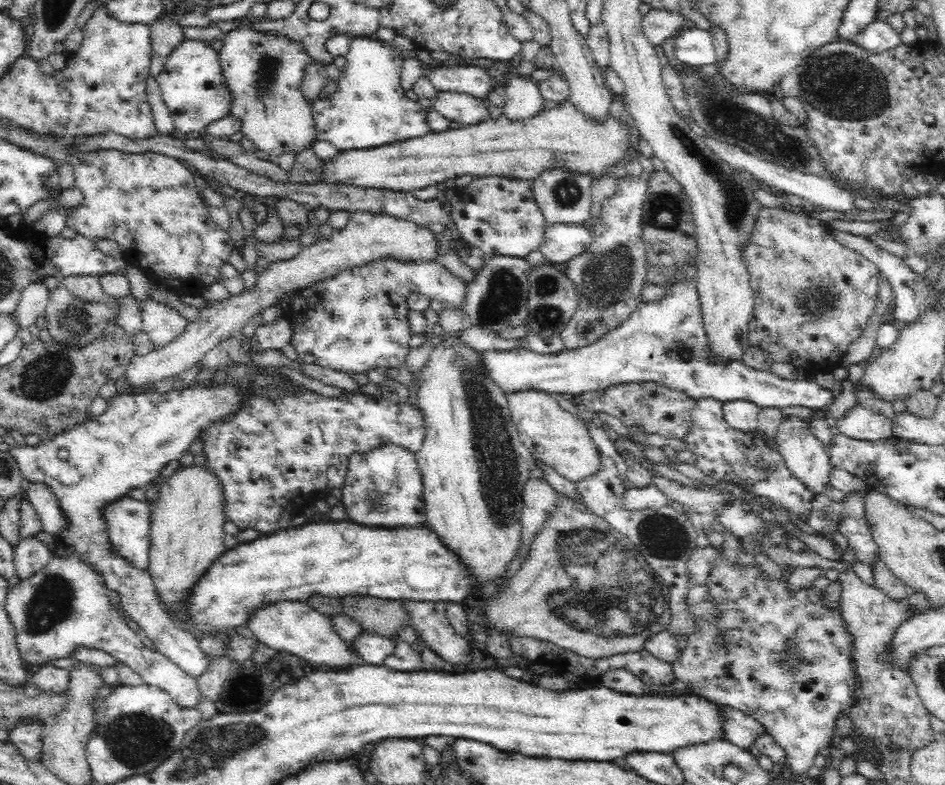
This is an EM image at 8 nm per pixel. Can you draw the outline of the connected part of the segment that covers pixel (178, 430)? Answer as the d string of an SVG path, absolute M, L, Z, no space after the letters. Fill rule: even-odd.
M194 383L188 388L172 389L159 393L154 389L149 392L133 392L119 394L108 399L102 414L74 426L66 432L57 434L54 438L42 440L35 446L19 446L9 448L8 454L18 463L23 478L30 482L41 482L50 487L58 499L58 506L63 516L63 527L56 533L54 548L49 549L51 558L77 558L90 570L95 572L106 586L106 590L118 592L122 610L138 624L141 636L149 638L157 651L170 658L181 670L190 677L204 674L209 658L204 656L198 646L198 640L184 627L176 625L162 607L154 584L147 571L134 569L122 558L108 537L108 521L106 521L106 506L118 502L120 498L128 497L130 490L146 487L154 478L160 476L166 464L182 458L182 454L198 438L201 430L208 424L237 409L242 404L242 395L231 386L208 388L204 383Z

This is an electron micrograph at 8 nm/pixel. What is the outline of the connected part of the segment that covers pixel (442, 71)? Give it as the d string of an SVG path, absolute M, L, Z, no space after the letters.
M478 65L441 66L424 74L439 92L459 92L484 100L494 90L494 79Z

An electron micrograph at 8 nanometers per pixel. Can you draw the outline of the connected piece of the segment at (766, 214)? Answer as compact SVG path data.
M764 207L758 214L758 220L754 226L752 240L746 244L747 248L744 252L744 259L748 273L750 273L750 287L754 291L754 310L749 324L748 342L750 346L761 348L772 356L774 362L786 362L801 368L808 376L822 373L831 373L840 371L842 356L846 354L848 346L860 338L864 334L864 330L868 328L868 320L874 314L874 306L878 302L878 275L879 269L864 256L842 246L834 240L834 237L825 233L820 226L821 221L811 217L809 213L790 208L769 208Z

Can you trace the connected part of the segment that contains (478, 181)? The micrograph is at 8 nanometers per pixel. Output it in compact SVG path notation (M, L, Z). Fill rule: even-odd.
M488 176L473 179L468 186L462 188L462 198L452 203L450 216L458 231L469 245L480 248L486 257L525 258L528 254L538 251L545 233L544 219L533 194L533 182L518 179L506 179Z

